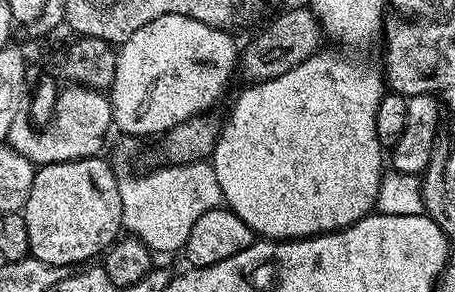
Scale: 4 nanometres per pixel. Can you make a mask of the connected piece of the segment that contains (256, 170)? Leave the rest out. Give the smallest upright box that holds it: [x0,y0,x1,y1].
[211,51,387,241]

